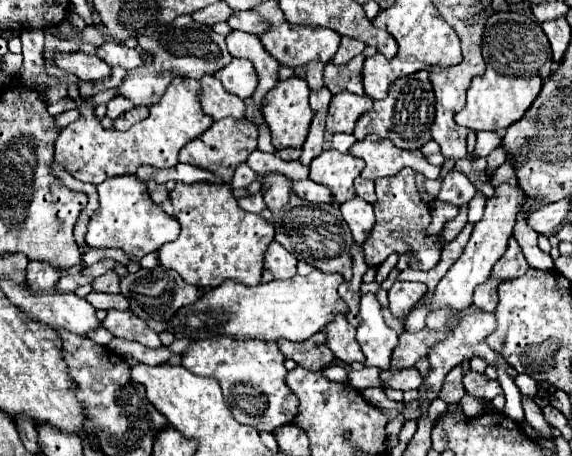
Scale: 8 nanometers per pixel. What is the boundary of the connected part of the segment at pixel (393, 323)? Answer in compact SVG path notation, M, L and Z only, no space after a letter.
M382 307L382 315L385 323L392 328L398 335L404 332L404 322L401 319L396 319L386 307Z

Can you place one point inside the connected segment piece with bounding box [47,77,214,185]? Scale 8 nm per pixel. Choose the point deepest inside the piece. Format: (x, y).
(90, 153)

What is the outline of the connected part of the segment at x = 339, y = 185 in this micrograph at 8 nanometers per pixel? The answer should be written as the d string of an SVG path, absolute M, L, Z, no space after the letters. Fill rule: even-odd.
M330 149L310 163L310 179L320 185L326 185L332 191L332 203L340 205L356 195L352 181L360 175L362 169L362 159Z

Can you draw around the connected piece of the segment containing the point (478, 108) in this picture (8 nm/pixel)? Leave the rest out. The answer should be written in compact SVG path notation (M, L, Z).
M506 11L494 13L484 27L482 55L486 73L472 79L466 91L466 105L456 113L456 123L472 131L504 131L520 121L542 89L542 81L552 73L552 51L548 37L534 19Z

